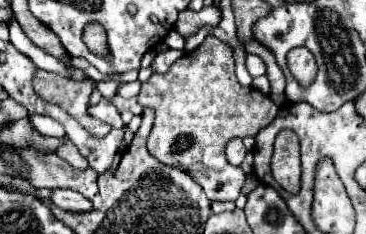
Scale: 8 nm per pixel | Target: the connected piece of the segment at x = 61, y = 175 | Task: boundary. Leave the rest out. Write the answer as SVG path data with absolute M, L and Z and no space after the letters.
M21 151L23 159L31 165L29 183L35 187L49 187L49 189L71 189L93 201L95 209L101 207L101 195L97 189L97 171L85 169L77 171L57 155L39 157L35 151Z

